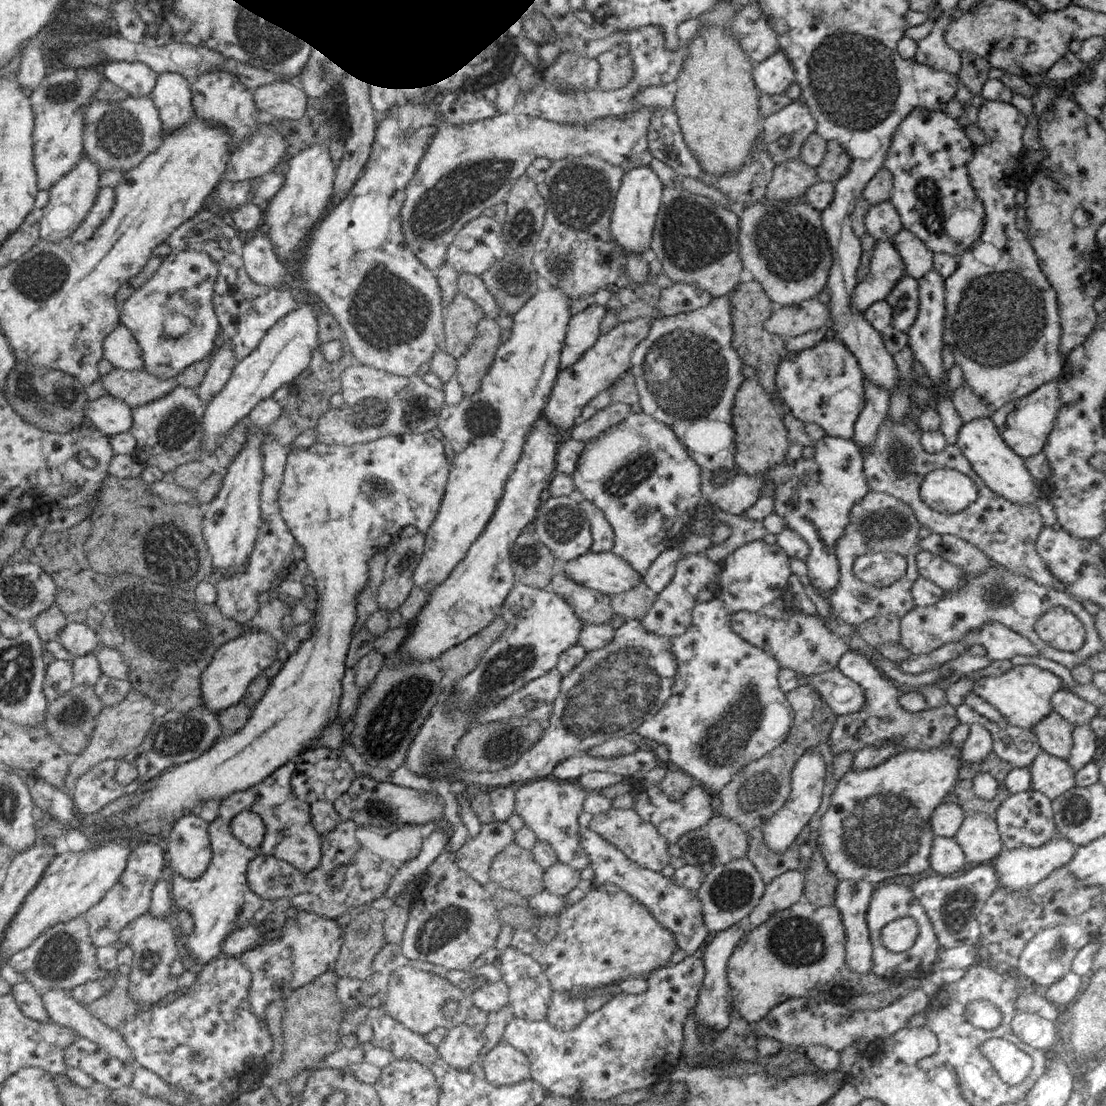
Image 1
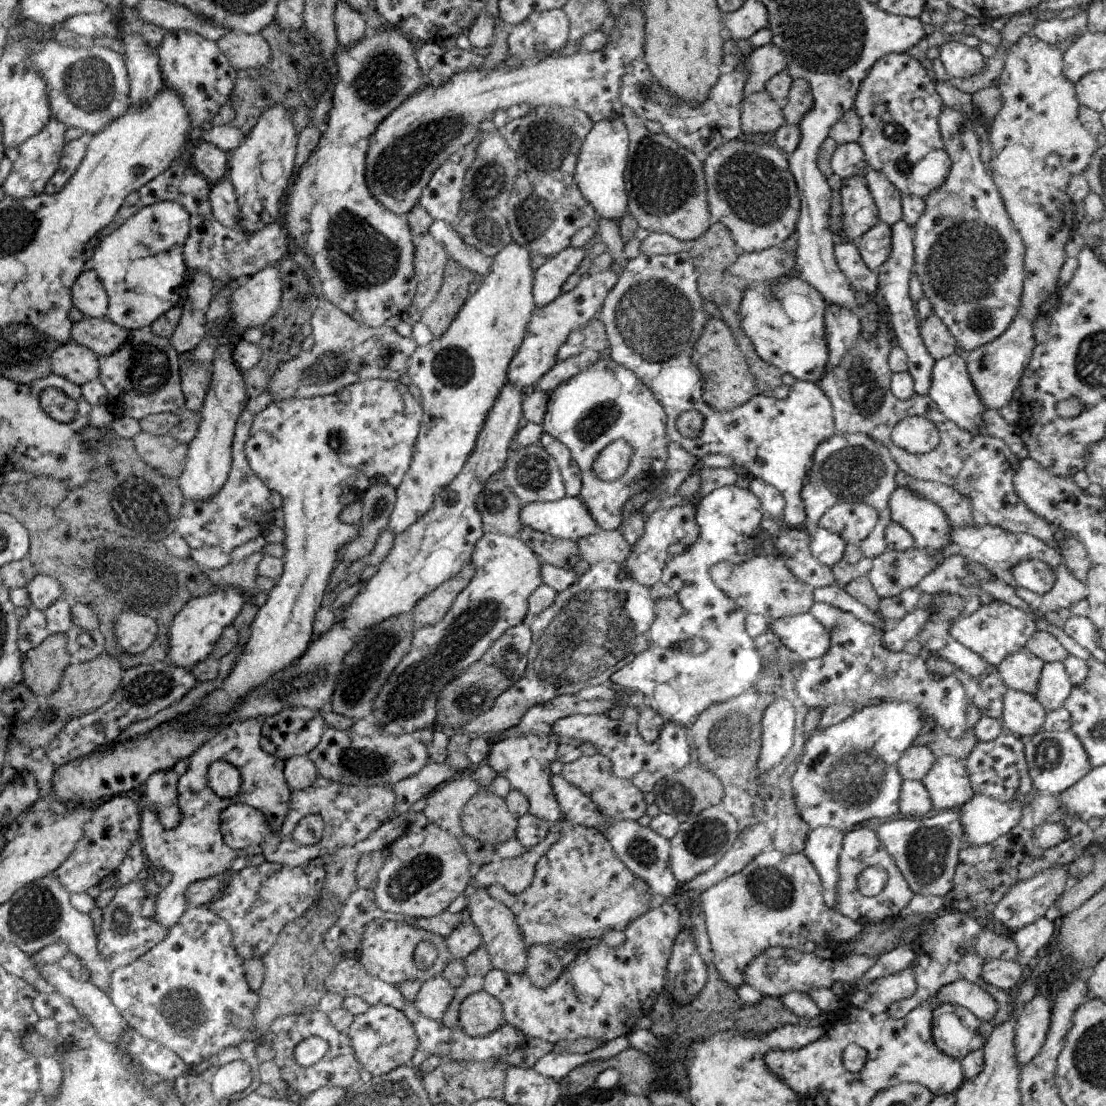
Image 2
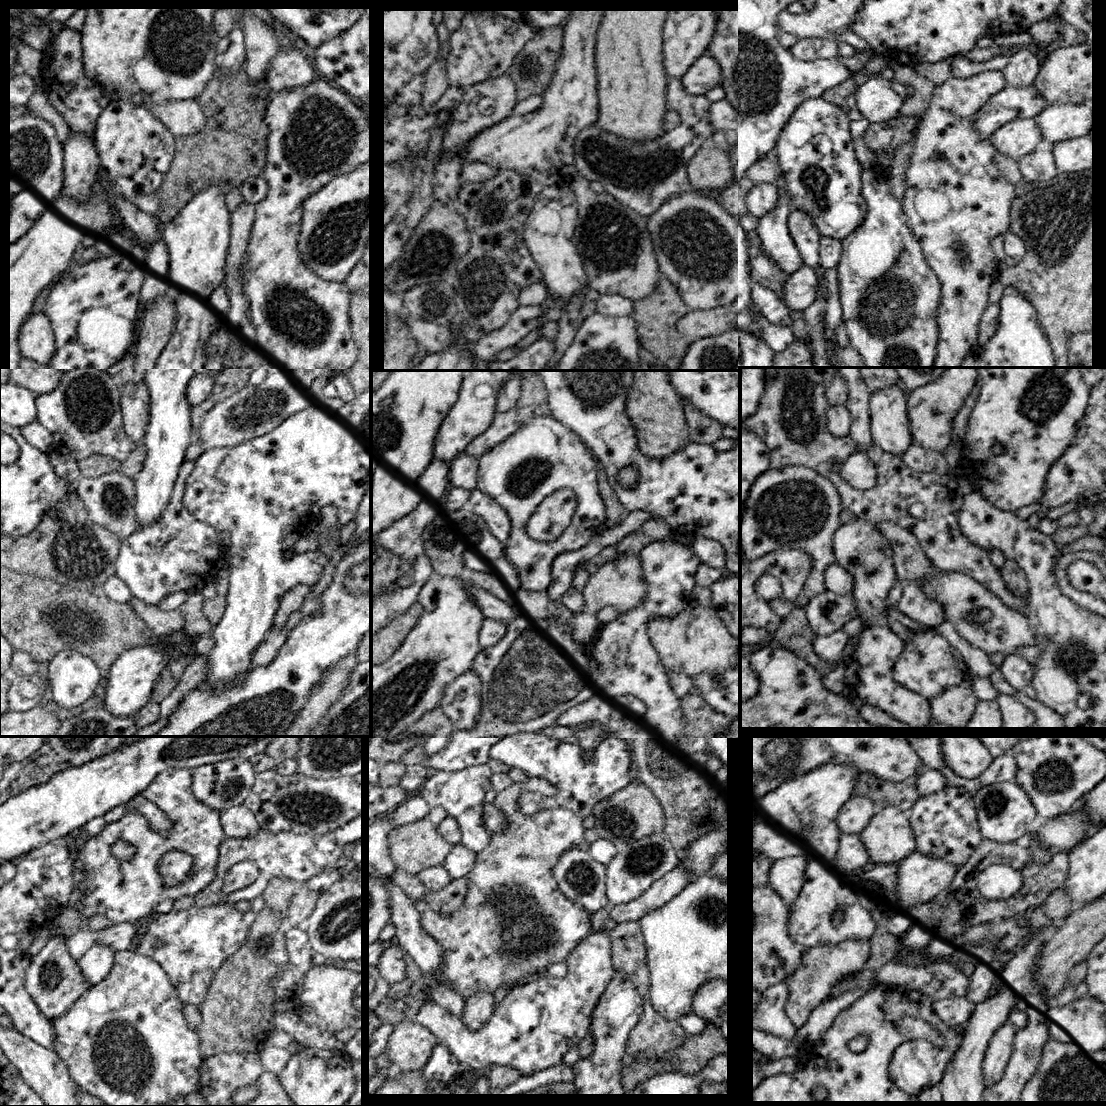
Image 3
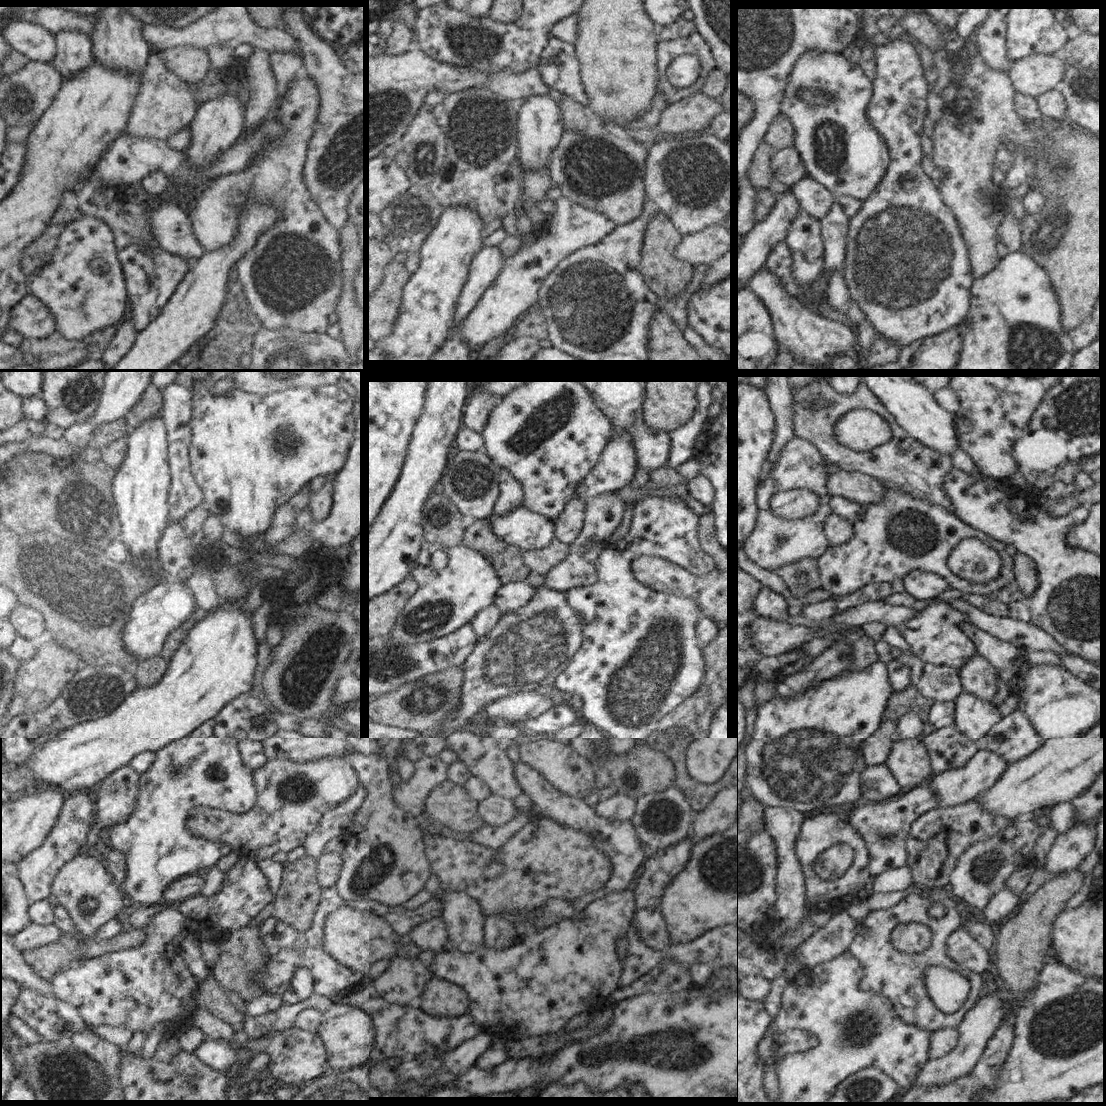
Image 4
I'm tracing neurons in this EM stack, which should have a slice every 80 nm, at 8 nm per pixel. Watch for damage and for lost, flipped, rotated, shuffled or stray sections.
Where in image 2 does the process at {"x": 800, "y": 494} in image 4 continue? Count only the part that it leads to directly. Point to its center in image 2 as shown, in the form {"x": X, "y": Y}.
{"x": 854, "y": 522}

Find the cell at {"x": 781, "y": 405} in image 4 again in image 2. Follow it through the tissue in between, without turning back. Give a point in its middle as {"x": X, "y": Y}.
{"x": 842, "y": 325}

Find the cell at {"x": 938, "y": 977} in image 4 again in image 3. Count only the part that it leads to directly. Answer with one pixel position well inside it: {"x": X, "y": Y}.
{"x": 856, "y": 1083}

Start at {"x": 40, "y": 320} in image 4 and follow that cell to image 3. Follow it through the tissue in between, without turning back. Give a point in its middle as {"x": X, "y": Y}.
{"x": 38, "y": 341}

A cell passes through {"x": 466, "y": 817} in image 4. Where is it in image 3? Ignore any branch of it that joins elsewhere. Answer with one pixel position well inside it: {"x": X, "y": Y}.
{"x": 414, "y": 846}

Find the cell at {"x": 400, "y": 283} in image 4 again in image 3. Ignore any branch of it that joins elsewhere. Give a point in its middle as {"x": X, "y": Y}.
{"x": 401, "y": 346}

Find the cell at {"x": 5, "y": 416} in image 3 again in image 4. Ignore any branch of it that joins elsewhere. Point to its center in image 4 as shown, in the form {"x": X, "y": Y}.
{"x": 25, "y": 378}

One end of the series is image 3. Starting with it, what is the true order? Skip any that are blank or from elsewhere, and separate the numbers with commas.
3, 2, 1, 4

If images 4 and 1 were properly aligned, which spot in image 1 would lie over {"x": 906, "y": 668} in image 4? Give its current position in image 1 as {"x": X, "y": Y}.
{"x": 988, "y": 730}

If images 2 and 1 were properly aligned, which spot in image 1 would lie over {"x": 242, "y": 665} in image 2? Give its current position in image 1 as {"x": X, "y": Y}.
{"x": 268, "y": 716}

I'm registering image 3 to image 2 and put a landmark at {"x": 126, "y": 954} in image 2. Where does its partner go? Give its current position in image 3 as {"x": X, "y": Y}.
{"x": 60, "y": 999}

